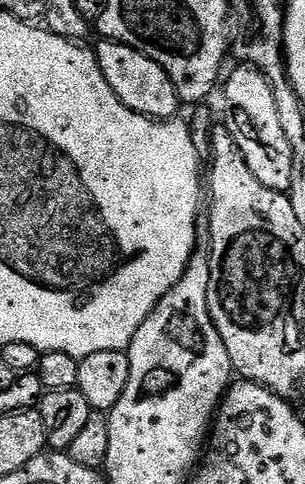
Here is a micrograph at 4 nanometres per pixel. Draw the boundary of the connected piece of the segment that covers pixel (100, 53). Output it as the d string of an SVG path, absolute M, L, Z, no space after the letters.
M100 39L97 42L97 45L94 45L94 52L98 67L102 67L102 75L106 75L106 83L110 83L114 95L118 95L118 99L122 99L122 103L126 103L126 107L157 119L172 119L177 116L176 108L181 108L182 105L180 96L176 94L174 83L170 83L170 75L166 75L166 71L162 71L162 67L158 67L158 63L154 63L154 59L146 59L146 55L142 55L142 51L134 51L134 47L126 47L117 41Z

